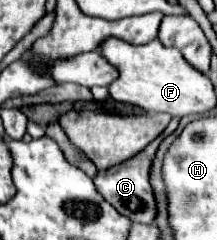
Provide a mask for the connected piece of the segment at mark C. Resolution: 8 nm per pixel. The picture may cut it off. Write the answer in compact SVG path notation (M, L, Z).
M173 119L169 123L169 127L151 143L147 145L141 153L137 153L133 159L129 159L127 163L123 165L115 165L111 169L105 169L105 171L97 171L97 175L93 177L93 183L97 187L97 191L103 195L103 199L107 199L107 203L111 203L121 215L127 215L131 217L133 221L137 223L153 223L155 219L155 201L153 201L153 189L149 185L149 163L161 143L161 139L165 135L169 135L173 129L177 127L177 121Z

